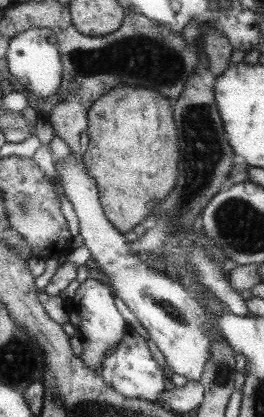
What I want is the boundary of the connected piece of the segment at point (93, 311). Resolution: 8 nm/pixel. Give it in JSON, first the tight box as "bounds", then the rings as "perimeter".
{"bounds":[69,278,125,369],"perimeter":[[[87,278],[82,282],[75,291],[75,297],[71,299],[71,313],[69,314],[69,322],[78,330],[78,337],[82,342],[82,353],[79,358],[90,369],[101,368],[104,356],[114,349],[118,342],[122,339],[125,330],[125,322],[119,316],[115,304],[113,304],[113,294],[107,286],[103,286],[101,282],[93,278]]]}

